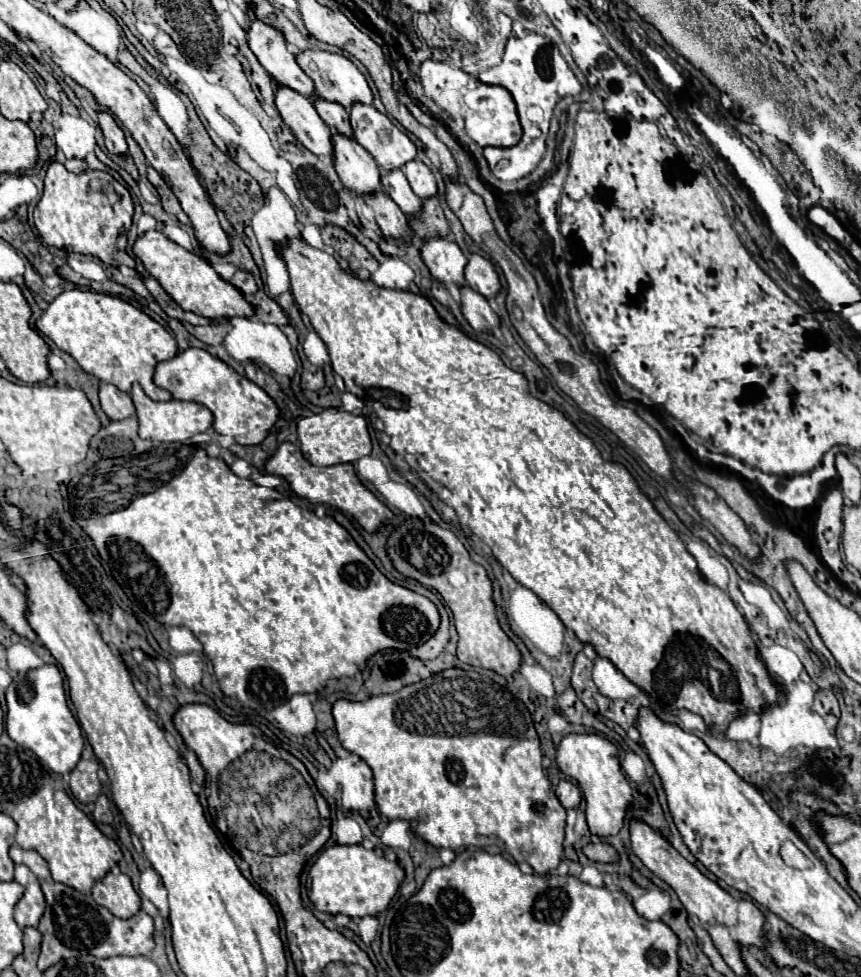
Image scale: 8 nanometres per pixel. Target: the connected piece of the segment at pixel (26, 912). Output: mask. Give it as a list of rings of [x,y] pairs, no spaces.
[[[16,865],[14,881],[24,887],[24,895],[14,907],[14,919],[20,927],[36,927],[46,909],[46,899],[40,889],[40,883],[36,875],[32,875],[32,871],[28,871],[28,867],[24,865]]]

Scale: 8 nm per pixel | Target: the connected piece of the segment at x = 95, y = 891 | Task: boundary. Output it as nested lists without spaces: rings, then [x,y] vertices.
[[[110,871],[104,879],[96,881],[92,887],[92,897],[120,919],[130,919],[136,915],[142,903],[140,895],[132,887],[130,877],[120,871]]]

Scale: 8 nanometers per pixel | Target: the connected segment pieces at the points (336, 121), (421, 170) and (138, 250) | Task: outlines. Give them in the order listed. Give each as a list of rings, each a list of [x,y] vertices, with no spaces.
[[[316,95],[316,99],[312,99],[312,105],[314,105],[314,109],[318,111],[318,115],[322,117],[322,121],[326,125],[330,125],[336,131],[352,137],[348,111],[344,107],[340,107],[340,103],[328,103],[326,99],[320,99],[320,95]]]
[[[412,159],[412,163],[404,163],[402,171],[404,171],[404,175],[406,175],[412,191],[418,197],[426,199],[426,197],[436,195],[436,179],[434,179],[432,171],[422,161]]]
[[[148,231],[134,243],[134,255],[144,263],[146,271],[162,285],[162,289],[184,309],[206,319],[222,319],[222,317],[252,317],[254,305],[232,287],[232,283],[224,281],[214,267],[200,255],[180,247],[170,241],[162,231]]]

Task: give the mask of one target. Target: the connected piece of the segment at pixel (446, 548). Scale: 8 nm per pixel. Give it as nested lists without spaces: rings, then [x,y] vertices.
[[[408,519],[388,535],[388,555],[402,575],[420,581],[442,595],[456,621],[460,661],[474,667],[492,669],[502,677],[510,677],[520,669],[520,649],[502,631],[496,617],[492,581],[484,567],[472,561],[470,553],[452,531],[442,529],[436,523]]]

